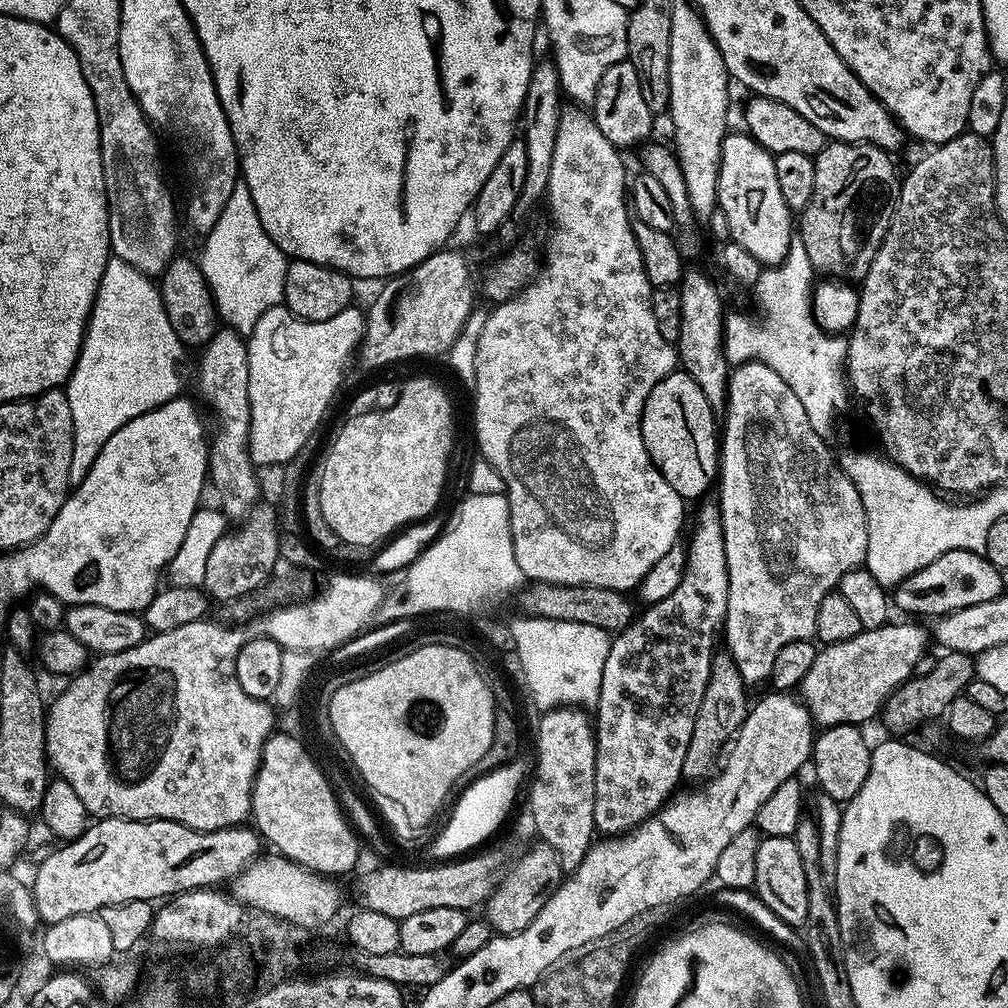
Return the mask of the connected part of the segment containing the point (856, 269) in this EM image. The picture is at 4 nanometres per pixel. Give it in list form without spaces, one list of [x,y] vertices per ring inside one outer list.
[[[843,142],[825,143],[824,149],[816,153],[814,159],[814,194],[810,202],[798,216],[798,238],[806,246],[813,269],[825,272],[825,277],[840,282],[860,282],[874,262],[880,244],[896,212],[896,201],[901,181],[896,180],[896,168],[887,151],[874,144],[845,144]]]

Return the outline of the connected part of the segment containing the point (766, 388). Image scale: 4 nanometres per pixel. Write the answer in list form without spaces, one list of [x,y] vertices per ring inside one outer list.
[[[749,362],[739,365],[728,377],[728,399],[722,413],[722,443],[718,448],[718,489],[720,497],[720,517],[724,526],[726,542],[726,566],[728,567],[728,609],[722,629],[722,640],[728,643],[726,649],[736,664],[740,676],[748,686],[760,684],[769,679],[774,666],[774,658],[778,658],[778,650],[786,646],[786,642],[812,640],[816,635],[818,622],[818,606],[822,606],[822,598],[839,585],[840,579],[848,571],[859,569],[864,564],[866,542],[868,541],[868,519],[862,506],[862,498],[850,482],[850,478],[840,467],[837,457],[827,448],[825,437],[814,434],[814,426],[810,426],[810,418],[806,418],[806,410],[802,410],[802,402],[798,402],[798,394],[770,370],[770,366]]]

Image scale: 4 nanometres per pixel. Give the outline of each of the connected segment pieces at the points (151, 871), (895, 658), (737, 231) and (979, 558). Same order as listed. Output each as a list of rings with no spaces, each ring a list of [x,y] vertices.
[[[100,818],[89,823],[76,840],[69,840],[40,864],[36,881],[31,881],[32,897],[45,925],[57,924],[64,918],[99,913],[111,904],[146,900],[156,902],[159,896],[171,898],[197,888],[212,888],[230,882],[261,855],[262,840],[251,827],[237,826],[213,832],[199,832],[173,820],[117,820]]]
[[[887,622],[880,628],[863,629],[854,638],[850,638],[846,642],[825,644],[817,651],[814,666],[810,666],[810,674],[806,674],[806,678],[800,683],[798,692],[813,721],[821,729],[833,728],[839,724],[864,726],[867,720],[872,720],[875,716],[877,719],[893,690],[912,679],[912,671],[917,665],[918,658],[922,658],[929,651],[930,632],[929,629],[927,632],[926,629],[919,628],[916,625],[919,623],[908,623],[912,624]]]
[[[733,131],[725,136],[718,174],[718,208],[726,214],[728,235],[738,246],[746,246],[754,258],[758,258],[761,266],[781,264],[786,258],[790,242],[794,238],[794,214],[786,206],[786,198],[782,198],[782,190],[778,186],[776,173],[776,156],[767,152],[753,136],[743,131]]]
[[[959,548],[942,554],[934,562],[930,562],[930,566],[922,566],[922,570],[918,570],[913,576],[896,585],[890,600],[895,607],[897,604],[902,611],[909,612],[912,615],[909,617],[932,616],[931,618],[939,618],[947,616],[949,612],[956,612],[959,608],[974,606],[978,602],[990,602],[1001,596],[1005,588],[1004,580],[1000,576],[1003,576],[1001,569],[992,565],[979,551]]]

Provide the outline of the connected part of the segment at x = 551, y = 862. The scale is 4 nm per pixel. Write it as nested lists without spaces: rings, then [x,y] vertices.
[[[536,842],[536,845],[505,871],[501,881],[486,901],[486,919],[501,936],[518,934],[538,918],[538,910],[555,894],[562,883],[559,854],[550,845]]]

